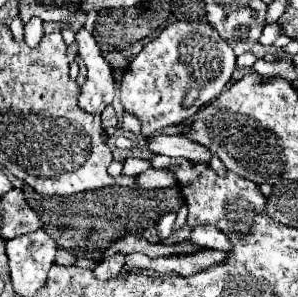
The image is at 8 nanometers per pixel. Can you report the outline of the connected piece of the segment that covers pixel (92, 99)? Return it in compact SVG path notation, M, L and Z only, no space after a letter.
M82 27L76 33L76 43L78 43L78 53L84 59L84 65L88 69L86 83L82 85L82 93L78 99L78 105L88 111L88 113L102 113L106 105L112 103L114 99L114 79L112 79L112 69L104 61L94 37L86 27Z

